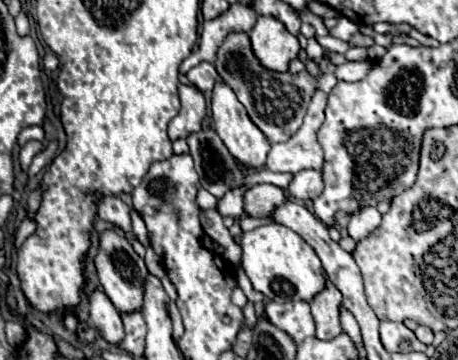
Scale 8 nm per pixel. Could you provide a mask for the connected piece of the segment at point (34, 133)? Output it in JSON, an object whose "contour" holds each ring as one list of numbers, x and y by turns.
{"contour":[[25,127,21,133,19,133,19,145,25,145,27,141,31,141,31,139,44,139,45,132,41,127]]}

